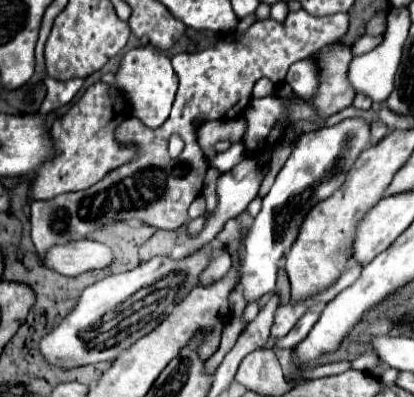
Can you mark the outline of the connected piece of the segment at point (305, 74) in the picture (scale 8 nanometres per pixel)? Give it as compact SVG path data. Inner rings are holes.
M312 57L294 63L288 69L288 75L284 81L292 87L296 95L304 99L312 99L312 95L316 95L316 67L312 63Z

